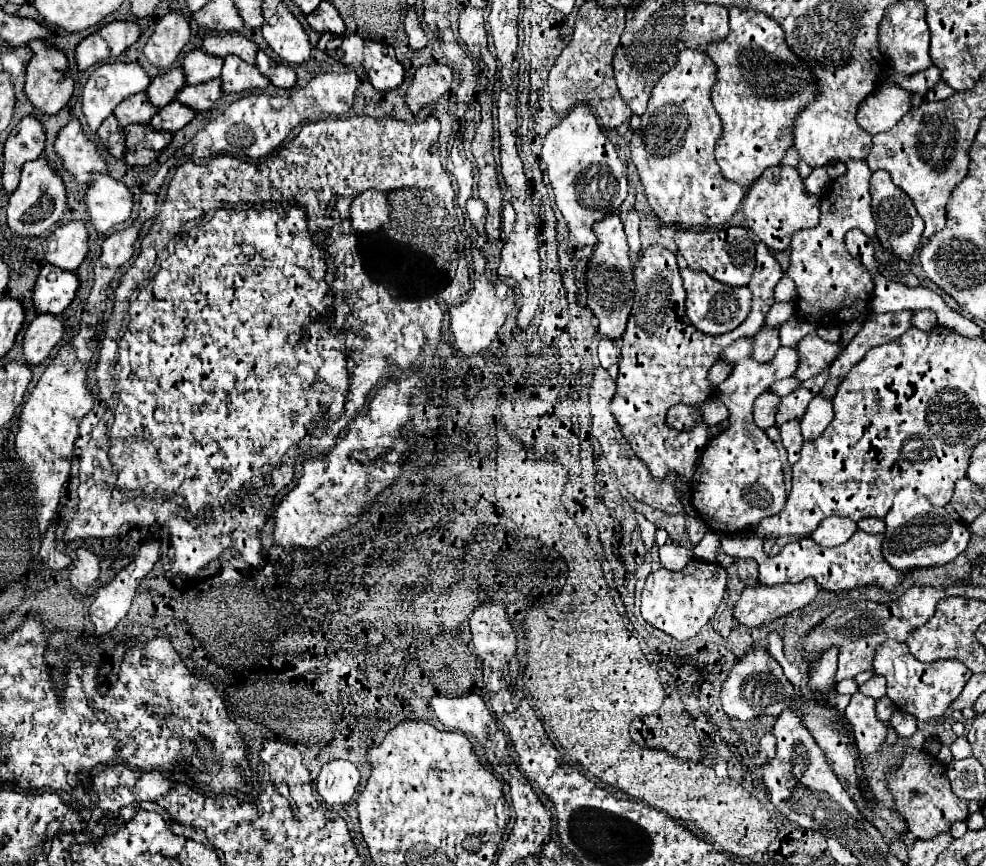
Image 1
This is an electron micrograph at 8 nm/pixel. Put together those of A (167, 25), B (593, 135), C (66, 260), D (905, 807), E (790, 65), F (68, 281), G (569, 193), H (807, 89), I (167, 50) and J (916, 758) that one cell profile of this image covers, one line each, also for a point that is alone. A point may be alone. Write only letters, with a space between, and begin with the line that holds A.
A I
B G
C
D J
E H
F

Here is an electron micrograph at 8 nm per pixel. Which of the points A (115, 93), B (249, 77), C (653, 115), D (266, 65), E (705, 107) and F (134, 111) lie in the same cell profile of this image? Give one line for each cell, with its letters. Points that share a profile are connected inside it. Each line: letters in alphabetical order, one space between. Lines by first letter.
A
B
C E
D
F

